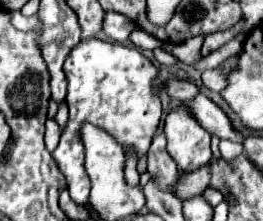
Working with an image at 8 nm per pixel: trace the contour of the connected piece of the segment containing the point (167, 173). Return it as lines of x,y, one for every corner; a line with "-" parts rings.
162,132
152,138
152,146
148,150
148,172
152,174
152,178
158,180
160,188
164,192
172,192
174,180
178,180
178,176
182,176
182,172
178,172
178,166
174,164
174,160
170,160
170,156
168,156
166,136
162,136

